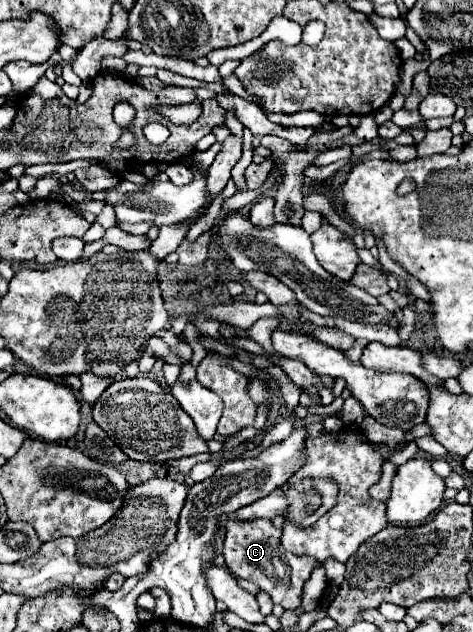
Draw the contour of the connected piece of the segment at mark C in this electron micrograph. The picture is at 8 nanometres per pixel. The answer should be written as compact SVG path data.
M252 519L252 521L228 521L226 523L226 539L224 539L224 559L228 569L242 579L256 583L262 591L266 591L274 603L284 609L298 609L300 595L308 575L316 569L316 559L308 559L308 555L292 555L280 545L282 531L270 527L268 519Z

